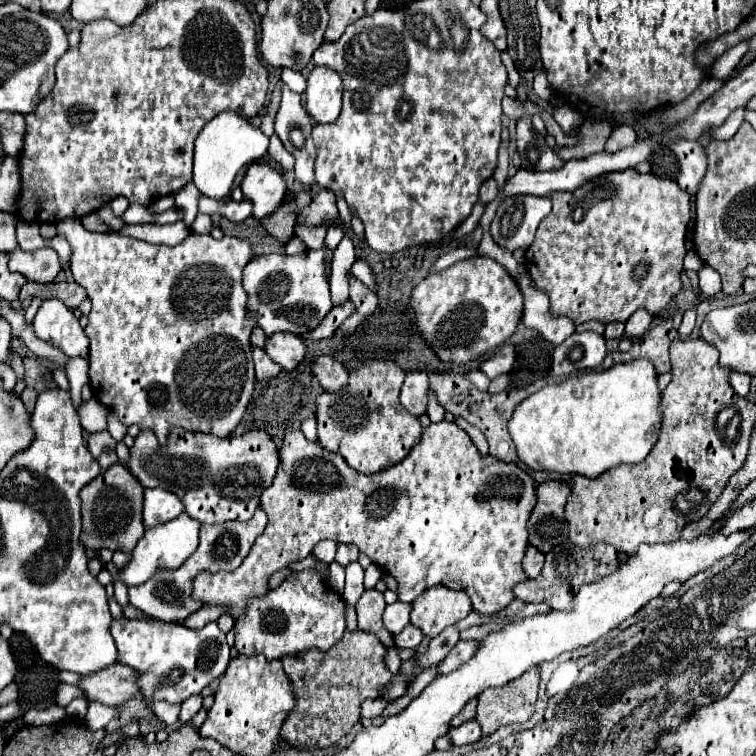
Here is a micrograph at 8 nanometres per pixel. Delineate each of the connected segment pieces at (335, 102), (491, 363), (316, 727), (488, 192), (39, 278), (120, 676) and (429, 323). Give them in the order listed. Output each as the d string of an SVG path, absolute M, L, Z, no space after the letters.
M315 67L307 77L305 109L317 123L333 123L341 111L341 79L333 69Z
M503 345L491 359L481 363L481 371L489 377L489 379L497 379L499 375L505 375L513 369L515 363L515 349L511 345Z
M357 629L353 633L347 631L345 637L325 653L309 649L307 653L283 657L285 673L297 691L297 707L281 729L283 739L303 749L337 745L361 719L361 703L379 699L381 689L389 687L389 681L393 681L393 673L385 665L385 655L387 647L373 633Z
M489 179L489 181L485 181L485 185L481 185L479 201L489 203L489 201L493 201L495 197L497 197L497 183L495 183L495 179Z
M43 247L31 253L15 249L11 251L9 269L25 275L29 281L51 283L55 275L61 271L61 261L59 261L57 251L51 247Z
M115 663L101 673L83 677L79 687L87 693L89 701L113 707L123 705L125 701L141 693L141 689L137 689L137 673L133 673L133 669L121 663Z
M473 255L425 277L411 293L415 325L439 361L467 365L505 343L523 317L523 295L515 279L491 257Z

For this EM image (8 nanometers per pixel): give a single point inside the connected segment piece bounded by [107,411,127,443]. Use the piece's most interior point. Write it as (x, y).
(116, 428)

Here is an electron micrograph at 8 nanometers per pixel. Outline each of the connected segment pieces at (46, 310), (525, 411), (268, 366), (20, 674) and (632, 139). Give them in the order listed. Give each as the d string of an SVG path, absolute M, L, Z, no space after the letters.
M57 299L43 301L33 323L35 323L33 331L41 341L61 349L67 357L87 359L89 339L83 333L71 309L67 309L61 301Z
M637 359L633 363L617 363L613 365L613 369L607 369L607 371L601 371L601 373L587 373L587 375L581 375L581 377L571 377L559 385L547 385L543 387L541 391L529 395L525 401L521 401L507 427L509 427L509 435L517 447L517 457L527 465L531 467L533 471L557 471L557 473L567 473L567 475L585 475L589 479L597 479L599 475L607 473L609 469L617 467L617 465L623 465L623 463L629 463L629 465L635 465L635 463L641 463L649 451L653 449L655 441L657 441L657 433L659 433L659 399L661 399L661 393L657 389L657 373L651 365L651 361L647 359Z
M253 349L253 363L257 381L269 381L281 371L281 367L275 361L271 361L271 357L263 349Z
M13 633L9 639L15 663L17 663L17 677L19 683L19 703L23 709L49 709L57 705L57 687L59 687L59 671L41 659L35 659L35 647L31 641L21 635Z
M619 125L619 127L615 127L615 129L613 129L611 137L607 139L605 151L613 153L613 151L619 151L619 149L625 149L625 147L633 145L636 141L637 134L631 125Z

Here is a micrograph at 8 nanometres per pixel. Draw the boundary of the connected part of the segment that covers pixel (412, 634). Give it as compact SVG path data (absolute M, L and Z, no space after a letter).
M407 625L399 635L393 637L397 647L405 647L405 649L417 649L423 641L423 633L421 629L417 629L415 625Z

